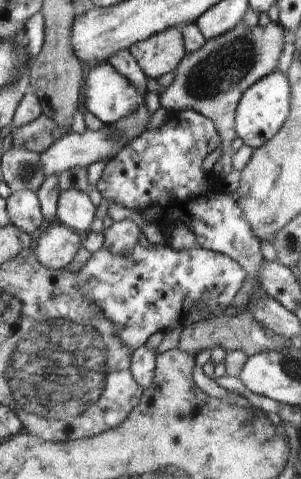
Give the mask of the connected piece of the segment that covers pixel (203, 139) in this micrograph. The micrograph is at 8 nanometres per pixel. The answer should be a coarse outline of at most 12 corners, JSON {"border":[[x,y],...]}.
{"border":[[171,112],[95,188],[161,231],[186,224],[265,292],[259,238],[202,168],[212,121]]}

